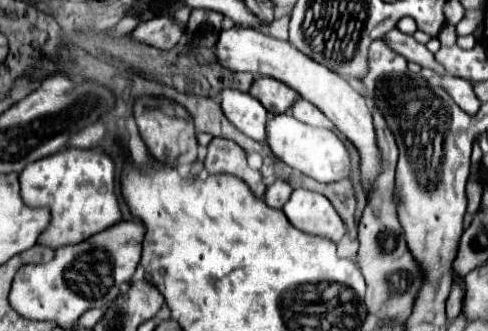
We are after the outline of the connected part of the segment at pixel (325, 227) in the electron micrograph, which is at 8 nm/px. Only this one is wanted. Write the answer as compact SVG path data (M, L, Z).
M305 188L293 190L289 202L283 206L283 212L297 230L307 234L317 234L339 242L347 232L331 202L323 194L309 192Z

